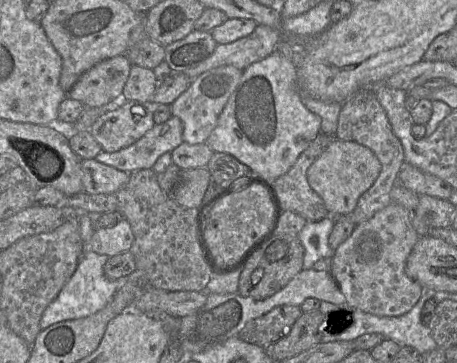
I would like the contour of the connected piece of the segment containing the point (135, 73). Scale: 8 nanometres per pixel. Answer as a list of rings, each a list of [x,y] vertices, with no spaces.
[[[132,65],[123,88],[122,99],[140,103],[152,103],[159,81],[152,69]]]

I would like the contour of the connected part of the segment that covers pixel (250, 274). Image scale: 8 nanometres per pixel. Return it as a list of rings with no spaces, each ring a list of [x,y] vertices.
[[[275,233],[271,239],[265,242],[243,267],[237,293],[243,297],[262,300],[277,293],[301,272],[303,270],[304,247],[298,235]]]

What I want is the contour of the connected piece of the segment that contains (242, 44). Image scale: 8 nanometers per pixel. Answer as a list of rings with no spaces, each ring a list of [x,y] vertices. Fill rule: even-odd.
[[[257,25],[248,36],[229,44],[218,44],[207,59],[184,73],[193,80],[206,71],[224,65],[231,65],[243,71],[250,64],[272,54],[281,40],[282,34],[279,31],[269,26]]]

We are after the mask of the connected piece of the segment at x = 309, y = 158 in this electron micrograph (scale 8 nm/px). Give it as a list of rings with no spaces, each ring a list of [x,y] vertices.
[[[319,133],[289,171],[273,181],[283,211],[299,214],[308,222],[329,216],[323,199],[310,187],[307,170],[335,137]]]

